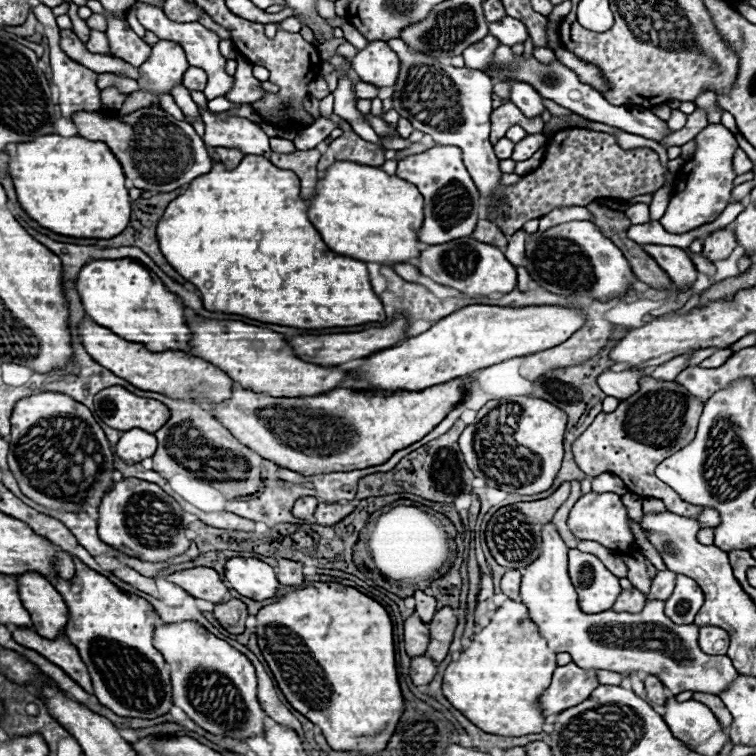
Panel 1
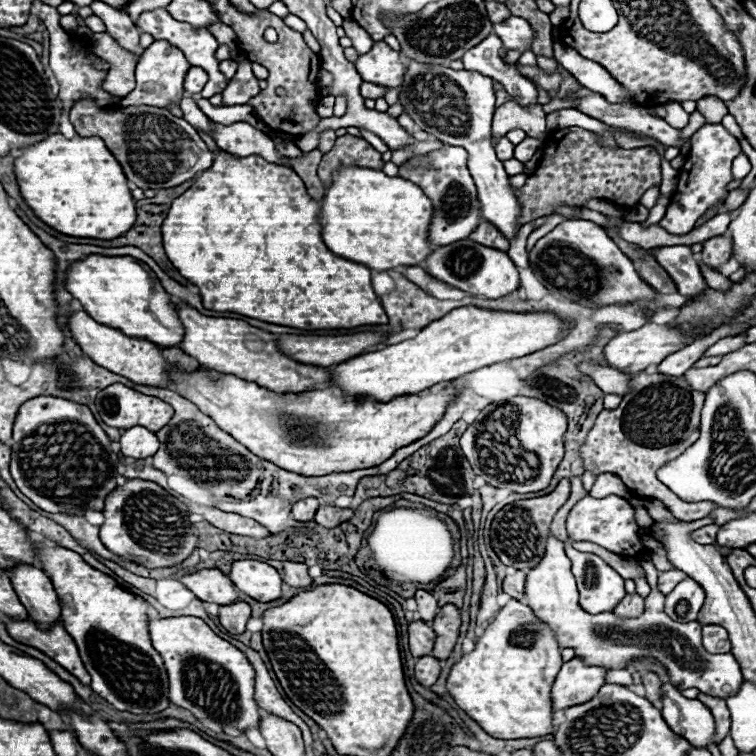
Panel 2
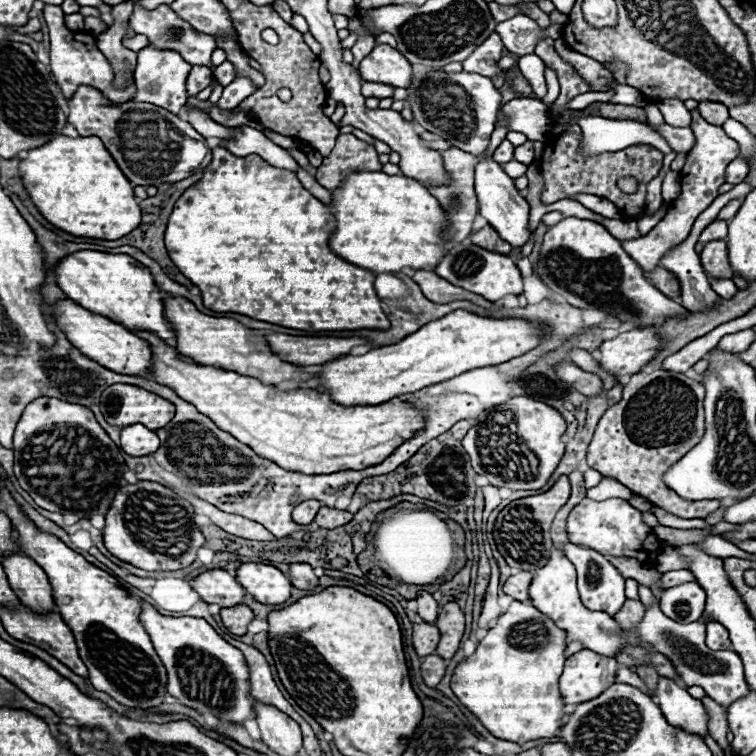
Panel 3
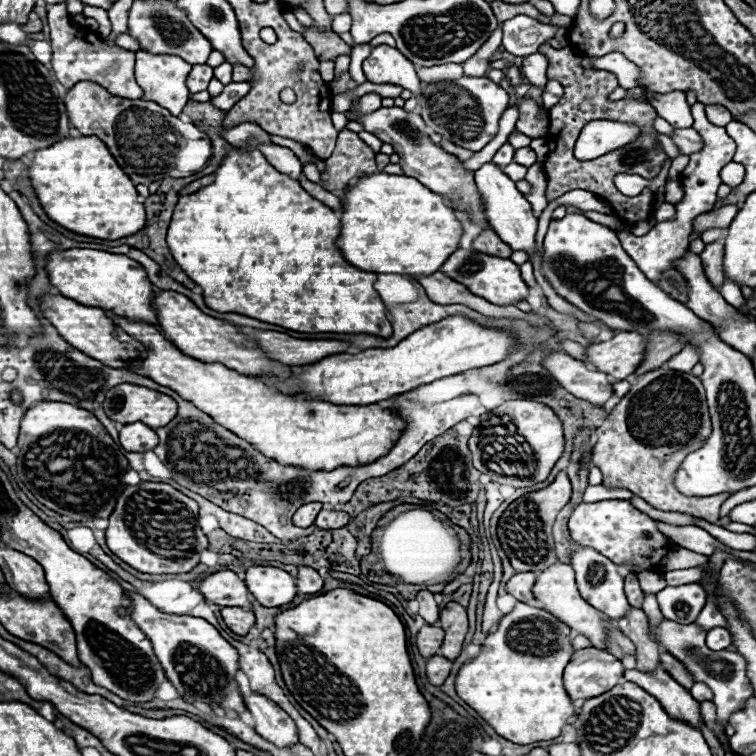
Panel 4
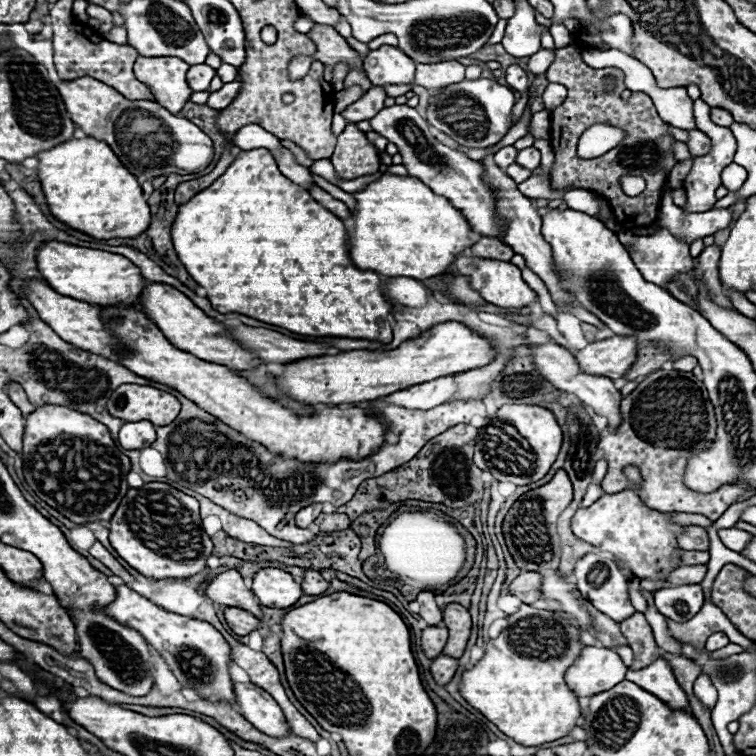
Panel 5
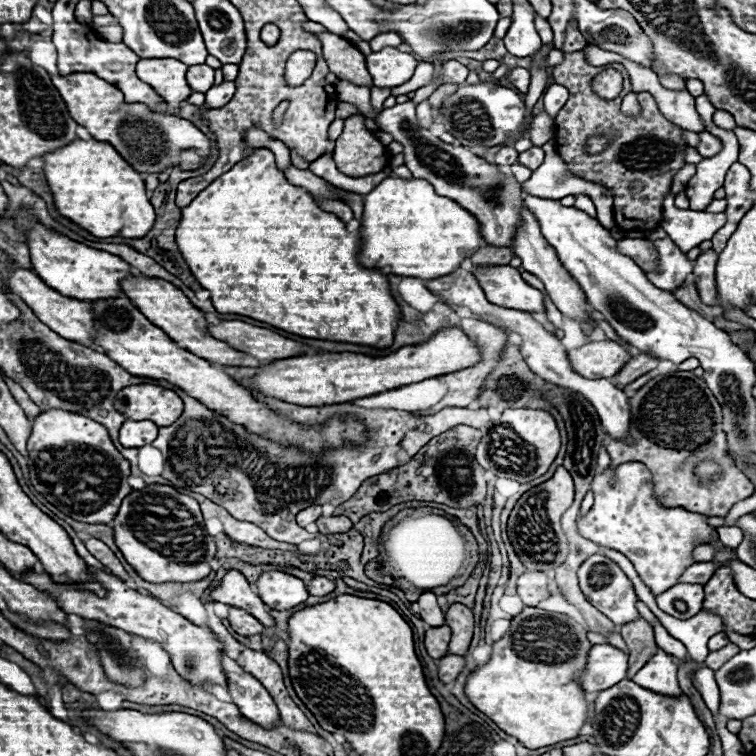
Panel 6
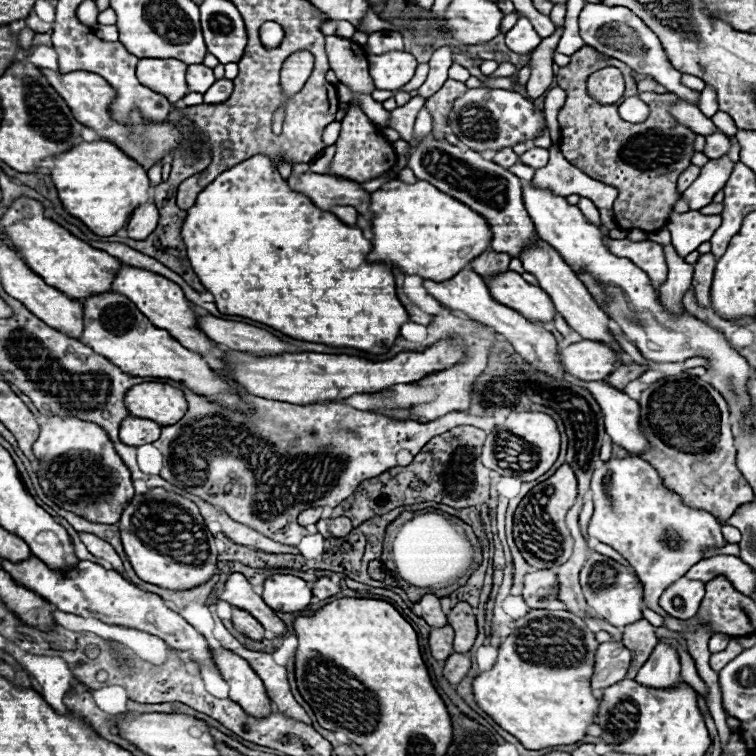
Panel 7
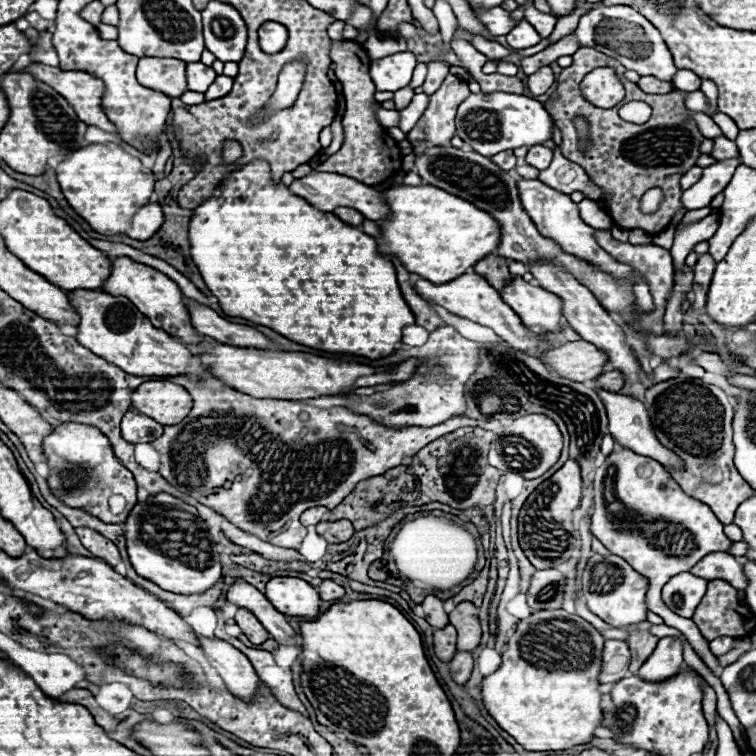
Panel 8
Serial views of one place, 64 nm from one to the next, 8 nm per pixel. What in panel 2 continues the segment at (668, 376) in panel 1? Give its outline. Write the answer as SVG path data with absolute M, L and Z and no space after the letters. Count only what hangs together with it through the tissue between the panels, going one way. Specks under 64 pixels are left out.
M722 326L720 330L712 332L710 336L706 336L704 340L696 340L692 344L688 344L686 348L682 348L680 352L674 352L670 354L666 360L662 360L662 364L658 364L658 372L662 374L668 374L668 376L682 376L682 372L686 372L696 360L700 360L702 352L706 348L710 348L714 342L718 342L718 338L724 338L724 336L734 336L734 334L740 334L742 332L742 326Z

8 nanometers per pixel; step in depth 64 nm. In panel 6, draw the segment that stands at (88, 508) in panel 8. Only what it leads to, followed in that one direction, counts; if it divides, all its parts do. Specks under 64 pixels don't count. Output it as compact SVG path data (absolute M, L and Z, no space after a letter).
M46 410L32 420L28 438L28 480L52 506L78 522L110 524L120 502L130 494L130 462L116 450L108 430L66 410Z

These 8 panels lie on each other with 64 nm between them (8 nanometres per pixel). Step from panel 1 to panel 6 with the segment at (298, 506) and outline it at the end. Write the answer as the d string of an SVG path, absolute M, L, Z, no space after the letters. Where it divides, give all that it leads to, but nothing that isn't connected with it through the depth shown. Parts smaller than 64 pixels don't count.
M310 506L310 508L304 508L302 512L298 512L296 520L298 520L298 524L300 524L302 528L306 528L308 524L312 524L312 522L318 520L320 512L322 512L322 506Z

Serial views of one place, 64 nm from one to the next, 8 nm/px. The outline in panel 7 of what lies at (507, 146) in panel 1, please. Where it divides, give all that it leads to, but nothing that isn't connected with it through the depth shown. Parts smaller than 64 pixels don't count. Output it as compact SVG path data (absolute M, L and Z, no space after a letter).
M502 148L496 152L496 164L500 164L502 168L510 168L516 162L518 162L518 156L512 152L512 148Z

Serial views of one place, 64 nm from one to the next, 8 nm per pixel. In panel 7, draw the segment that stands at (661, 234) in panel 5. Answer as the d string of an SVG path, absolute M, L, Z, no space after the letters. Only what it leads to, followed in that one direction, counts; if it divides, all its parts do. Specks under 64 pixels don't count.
M668 244L668 246L662 246L664 248L664 256L666 256L666 264L668 264L668 276L666 280L660 284L660 298L662 298L662 304L674 312L674 314L680 314L684 310L682 306L682 296L684 292L690 288L690 282L692 282L692 266L684 262L682 256L678 256L674 252L674 246Z

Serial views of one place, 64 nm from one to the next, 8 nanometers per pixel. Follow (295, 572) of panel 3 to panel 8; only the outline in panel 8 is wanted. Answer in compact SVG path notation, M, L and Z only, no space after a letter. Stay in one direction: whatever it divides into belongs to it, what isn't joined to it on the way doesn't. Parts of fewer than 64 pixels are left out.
M322 580L322 584L318 586L318 594L320 594L320 600L336 600L344 596L344 588L332 580Z

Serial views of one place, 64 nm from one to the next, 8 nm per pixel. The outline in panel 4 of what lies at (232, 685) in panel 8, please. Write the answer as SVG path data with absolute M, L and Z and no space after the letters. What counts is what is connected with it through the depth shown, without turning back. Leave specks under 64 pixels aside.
M252 692L250 698L244 696L244 702L256 720L256 732L262 734L264 740L278 744L278 748L286 748L286 744L298 744L298 728L294 720L290 720L290 716L278 708L278 704L256 692Z

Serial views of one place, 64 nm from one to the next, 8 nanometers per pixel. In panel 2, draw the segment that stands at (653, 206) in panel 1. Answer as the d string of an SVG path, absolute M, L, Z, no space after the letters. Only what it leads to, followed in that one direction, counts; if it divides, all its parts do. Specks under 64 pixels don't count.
M660 194L658 200L656 200L656 204L654 204L654 208L650 208L650 216L648 216L648 220L644 222L644 226L658 224L660 218L666 214L666 206L668 206L668 202L670 202L670 198L666 198L666 196Z

